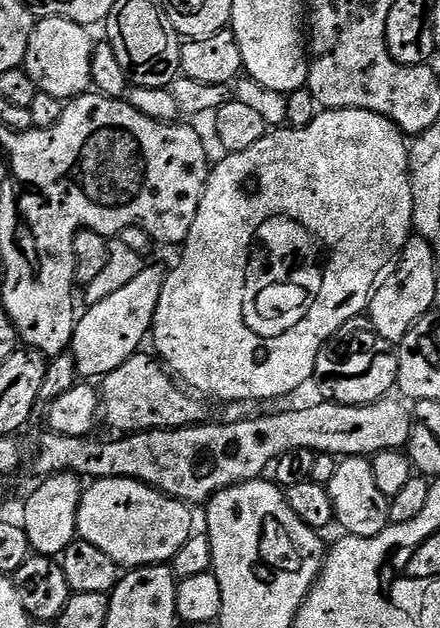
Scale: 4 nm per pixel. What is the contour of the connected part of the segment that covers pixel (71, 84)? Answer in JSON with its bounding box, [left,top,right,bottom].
[24,17,95,101]

